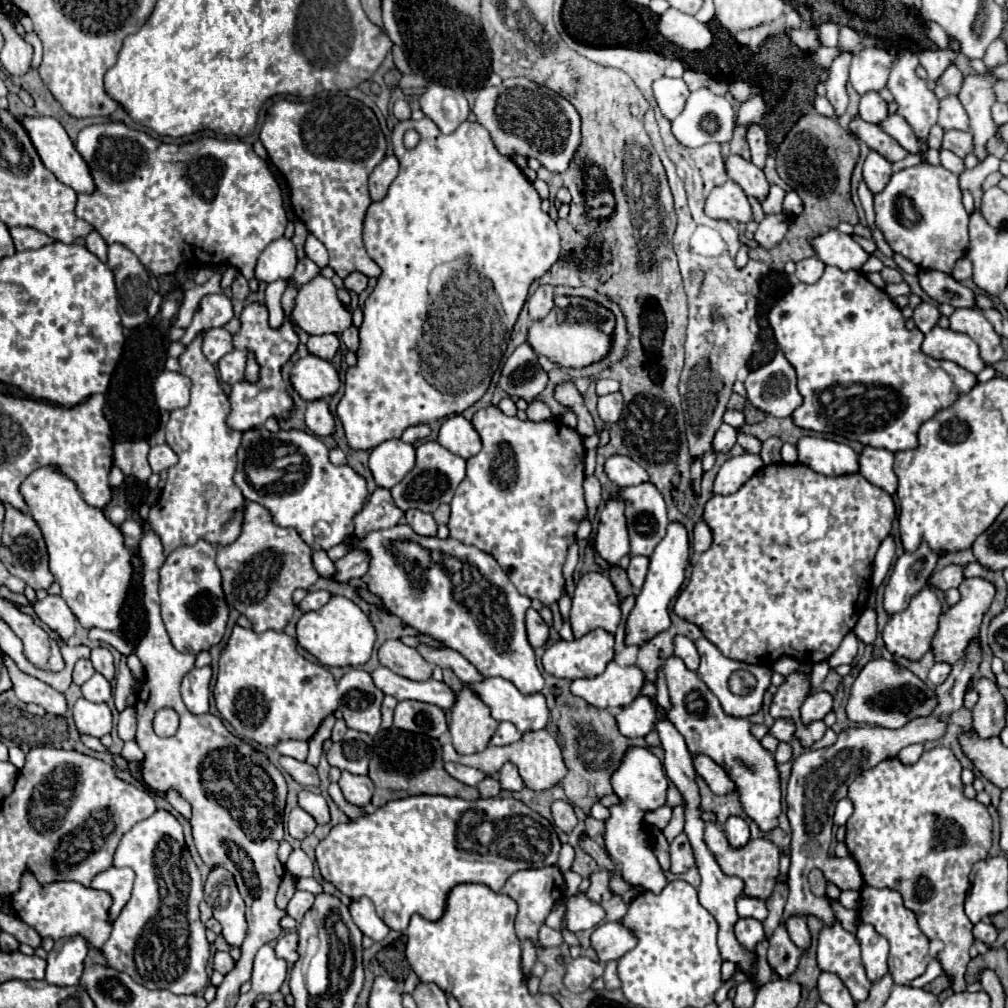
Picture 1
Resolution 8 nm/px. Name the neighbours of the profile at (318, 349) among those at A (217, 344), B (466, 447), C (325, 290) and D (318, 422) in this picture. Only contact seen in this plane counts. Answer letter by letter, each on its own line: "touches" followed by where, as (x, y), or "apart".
A: apart
B: apart
C: touches (324, 333)
D: apart

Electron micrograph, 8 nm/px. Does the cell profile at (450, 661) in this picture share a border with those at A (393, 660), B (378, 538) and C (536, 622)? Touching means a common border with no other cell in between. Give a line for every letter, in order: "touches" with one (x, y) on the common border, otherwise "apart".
A: touches (423, 657)
B: touches (467, 660)
C: apart

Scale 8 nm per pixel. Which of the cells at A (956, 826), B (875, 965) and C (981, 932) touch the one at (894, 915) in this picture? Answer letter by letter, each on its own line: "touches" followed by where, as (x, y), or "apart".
A: touches (903, 905)
B: touches (883, 937)
C: apart

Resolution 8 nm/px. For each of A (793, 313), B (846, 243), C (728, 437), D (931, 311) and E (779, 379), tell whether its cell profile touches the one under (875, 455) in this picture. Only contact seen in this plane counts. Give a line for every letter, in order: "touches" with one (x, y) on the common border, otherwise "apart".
A: touches (880, 448)
B: apart
C: apart
D: apart
E: apart

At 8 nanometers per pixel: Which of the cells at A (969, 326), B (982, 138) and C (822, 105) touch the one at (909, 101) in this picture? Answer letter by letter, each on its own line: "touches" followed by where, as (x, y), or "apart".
A: apart
B: apart
C: apart

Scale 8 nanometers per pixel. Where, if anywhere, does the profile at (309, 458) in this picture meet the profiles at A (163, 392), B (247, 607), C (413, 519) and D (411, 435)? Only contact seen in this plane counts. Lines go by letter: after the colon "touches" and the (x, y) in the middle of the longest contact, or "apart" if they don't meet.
A: apart
B: touches (280, 525)
C: apart
D: apart

